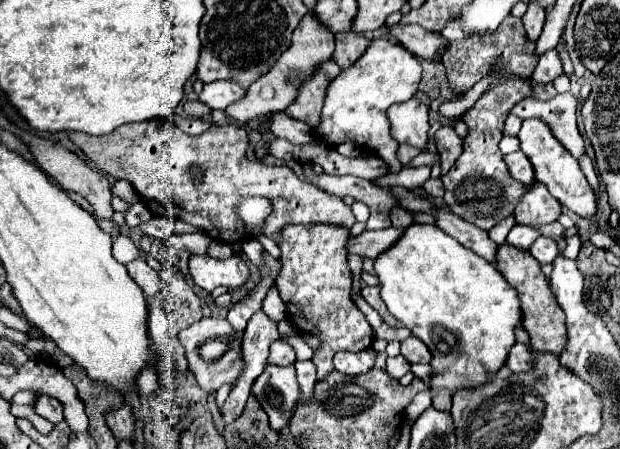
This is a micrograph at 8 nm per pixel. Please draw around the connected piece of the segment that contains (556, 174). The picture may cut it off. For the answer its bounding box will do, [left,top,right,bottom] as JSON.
[517,118,597,222]

